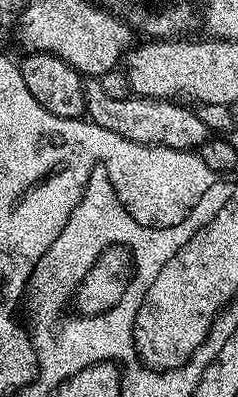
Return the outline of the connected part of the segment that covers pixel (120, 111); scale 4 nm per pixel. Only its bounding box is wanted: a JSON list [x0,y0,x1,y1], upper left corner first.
[83,78,211,152]

